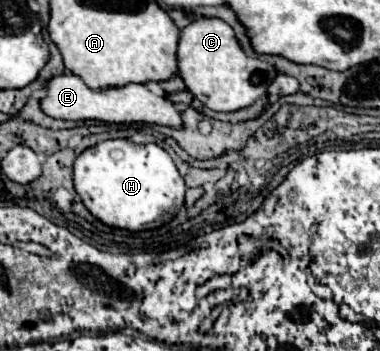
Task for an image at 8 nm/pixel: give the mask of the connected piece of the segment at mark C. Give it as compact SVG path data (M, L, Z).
M195 19L185 29L181 29L181 39L177 45L177 75L185 81L187 91L197 97L205 107L213 111L237 111L249 107L259 97L265 97L267 85L277 75L275 67L267 61L247 57L235 39L235 31L221 19Z

